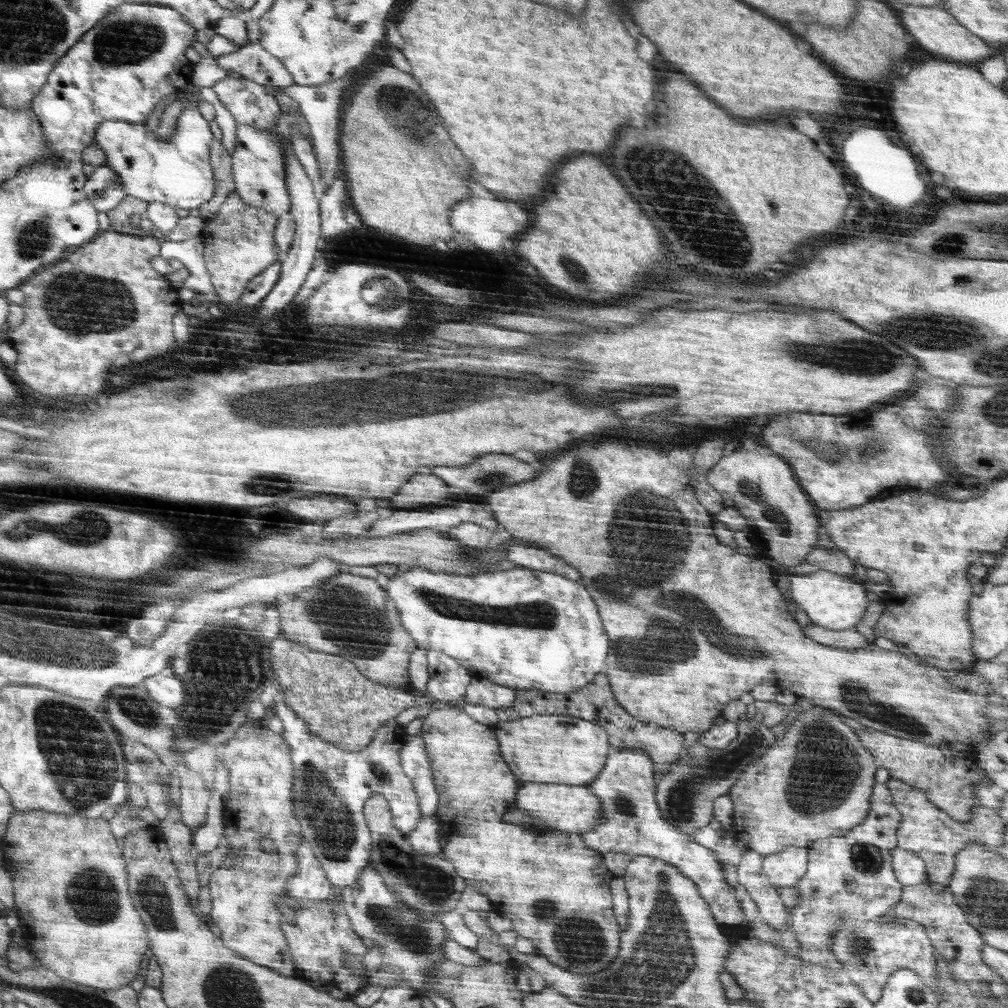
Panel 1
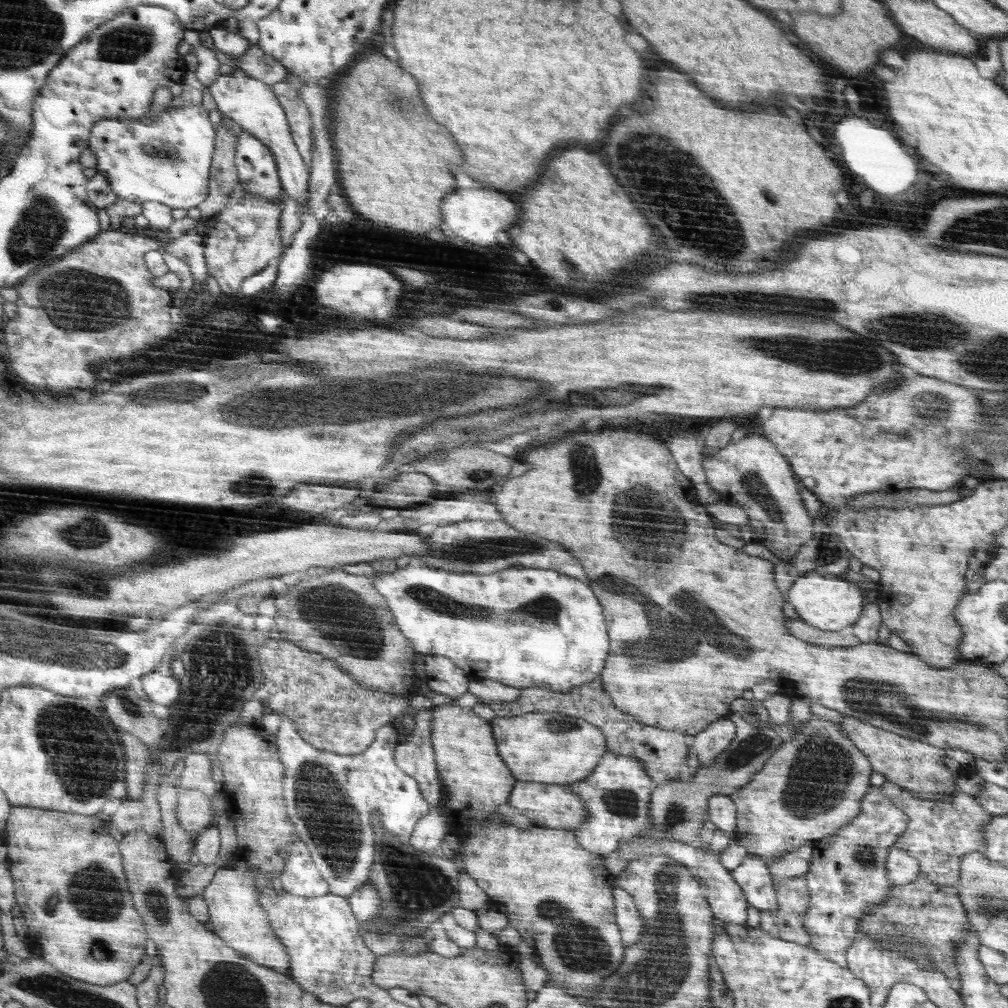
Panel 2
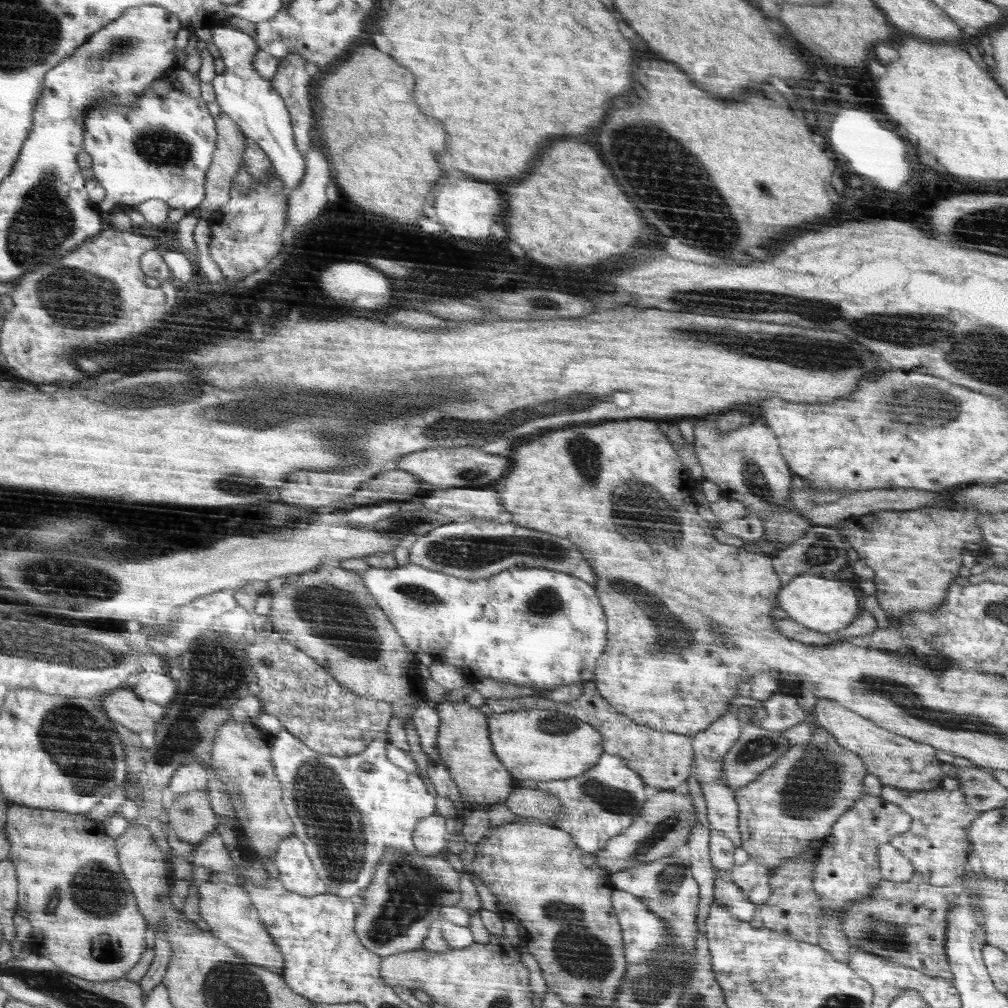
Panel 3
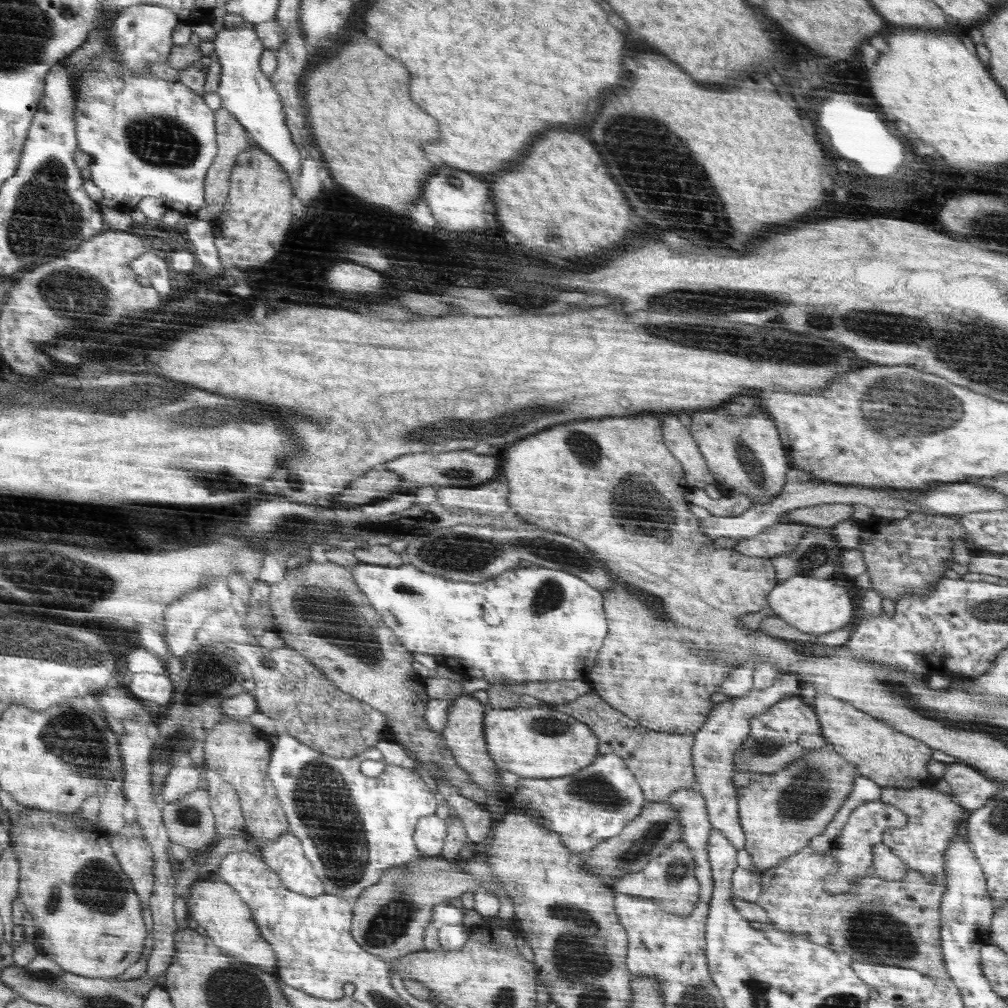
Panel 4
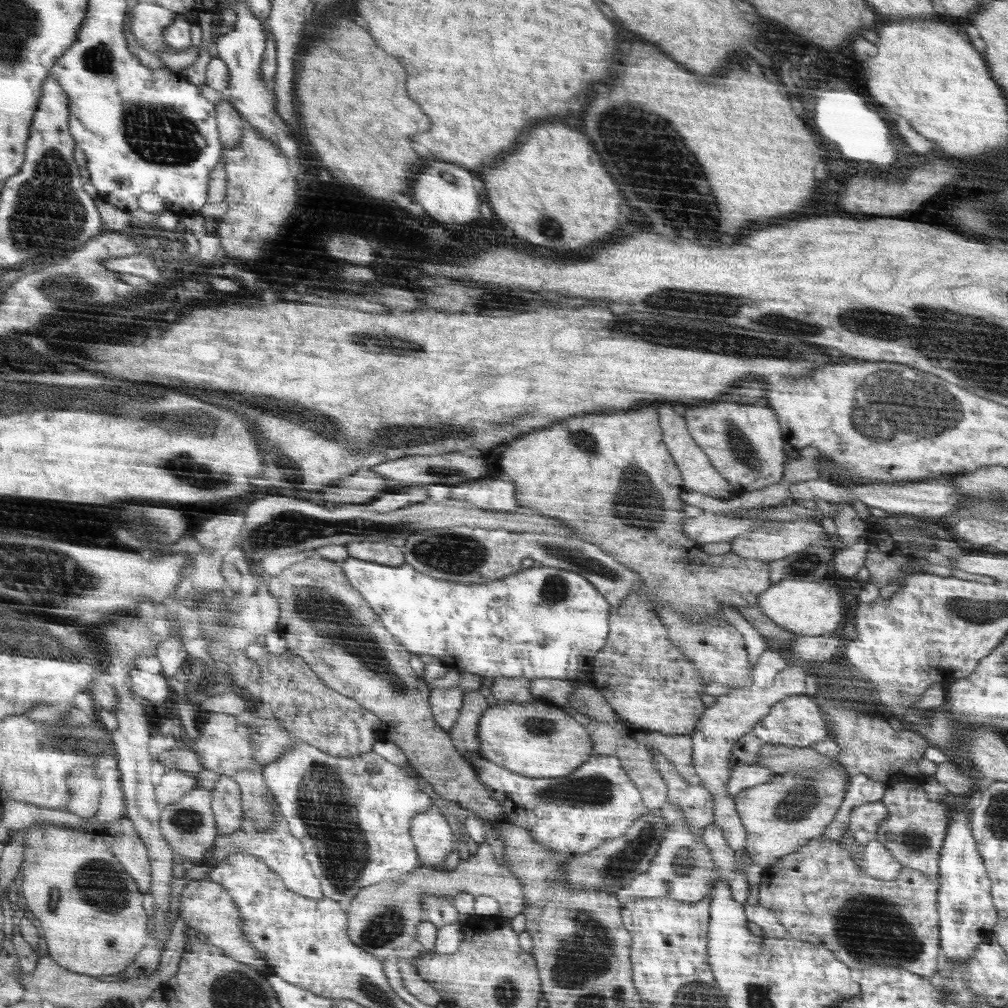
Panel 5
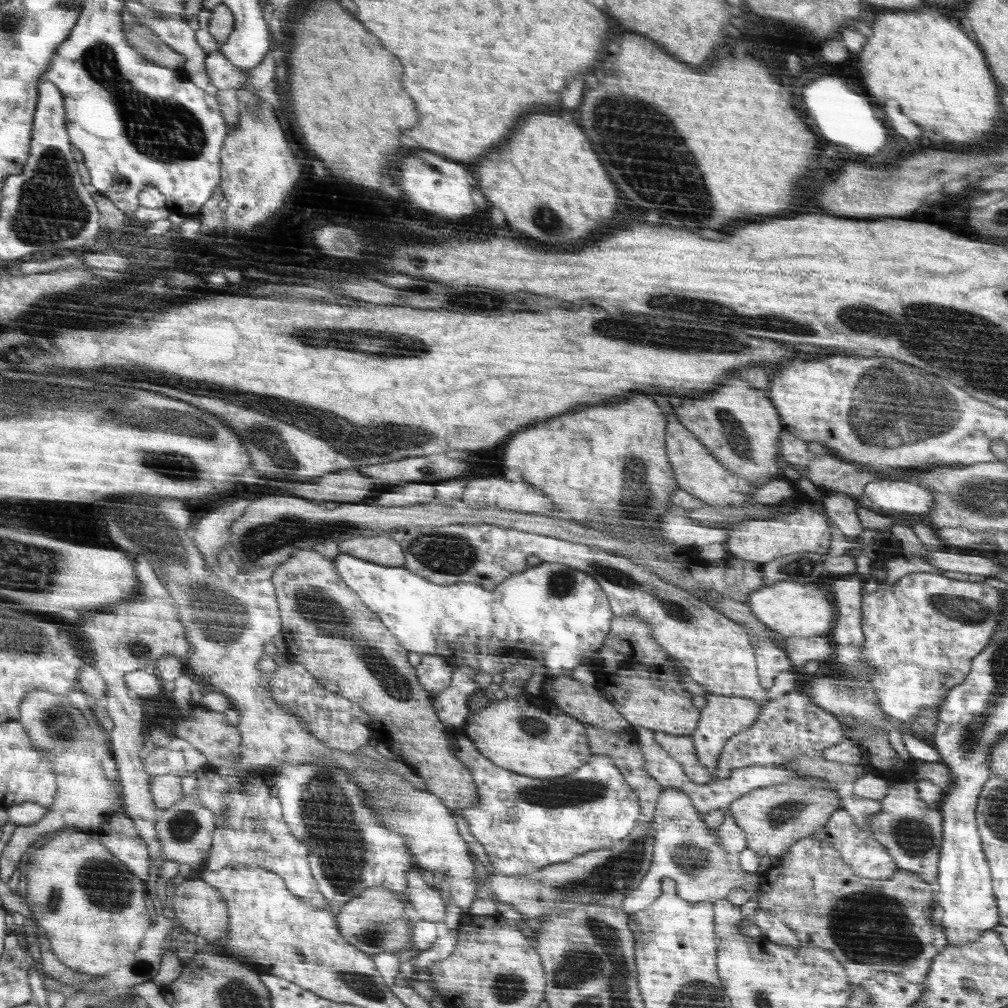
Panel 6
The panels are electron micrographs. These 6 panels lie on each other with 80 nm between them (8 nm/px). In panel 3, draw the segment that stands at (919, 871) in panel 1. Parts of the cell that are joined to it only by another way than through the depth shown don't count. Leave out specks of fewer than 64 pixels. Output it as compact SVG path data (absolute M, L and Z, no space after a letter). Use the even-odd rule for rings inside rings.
M889 842L879 846L881 878L892 882L908 882L915 873L912 863Z

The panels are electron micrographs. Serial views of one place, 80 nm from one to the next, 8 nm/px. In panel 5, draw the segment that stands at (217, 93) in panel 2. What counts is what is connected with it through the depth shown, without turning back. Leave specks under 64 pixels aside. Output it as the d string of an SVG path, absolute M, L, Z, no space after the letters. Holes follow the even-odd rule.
M238 1L233 4L236 13L236 22L234 28L217 37L216 48L218 56L227 64L229 70L228 88L224 89L224 98L228 99L244 118L245 122L251 124L263 137L266 137L273 143L278 143L286 136L273 123L274 111L276 107L276 97L274 91L268 90L264 81L260 77L260 64L264 55L264 30L260 19L257 19L247 4Z

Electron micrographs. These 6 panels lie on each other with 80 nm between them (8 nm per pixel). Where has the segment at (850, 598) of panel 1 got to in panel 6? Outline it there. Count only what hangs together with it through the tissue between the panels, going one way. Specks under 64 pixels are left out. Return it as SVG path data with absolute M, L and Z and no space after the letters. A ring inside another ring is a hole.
M782 580L765 585L760 590L752 592L746 603L753 616L762 624L769 626L770 630L777 632L782 639L786 639L788 636L798 638L827 636L828 630L832 628L832 618L834 618L832 602L818 586L814 586L814 583L800 584L792 580Z

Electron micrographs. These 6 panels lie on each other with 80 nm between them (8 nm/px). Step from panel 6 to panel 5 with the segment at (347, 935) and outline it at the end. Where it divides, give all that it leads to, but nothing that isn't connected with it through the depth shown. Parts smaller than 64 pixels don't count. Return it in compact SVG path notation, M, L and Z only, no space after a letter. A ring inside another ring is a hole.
M487 842L474 846L473 854L462 860L455 869L449 872L435 866L419 865L405 880L383 880L362 888L354 899L346 903L349 912L349 938L366 952L382 960L404 958L413 962L418 956L428 952L427 948L417 942L418 924L423 922L422 895L458 896L459 892L469 892L474 898L490 896L498 901L499 914L512 919L521 914L524 900L523 886L517 876L494 860L494 855Z

